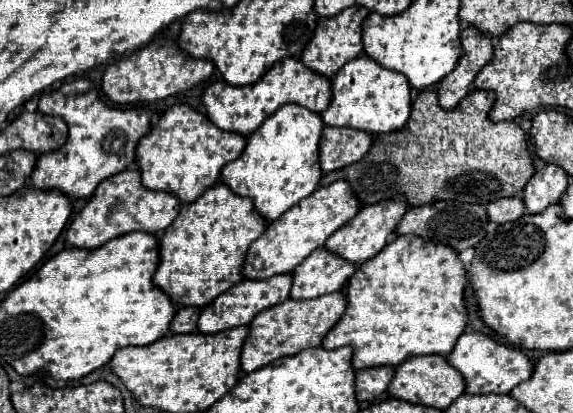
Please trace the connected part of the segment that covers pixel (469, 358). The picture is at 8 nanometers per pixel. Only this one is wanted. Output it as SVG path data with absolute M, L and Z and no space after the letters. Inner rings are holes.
M464 332L446 360L462 374L468 394L508 394L514 386L528 380L534 370L534 364L528 360L526 354L502 342L496 342L482 332Z

